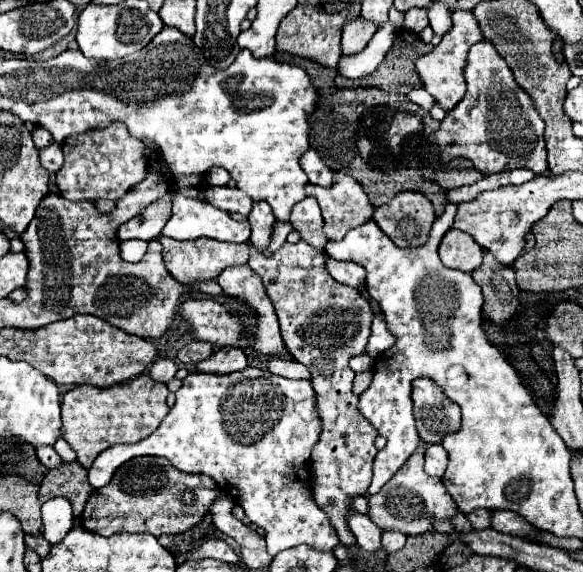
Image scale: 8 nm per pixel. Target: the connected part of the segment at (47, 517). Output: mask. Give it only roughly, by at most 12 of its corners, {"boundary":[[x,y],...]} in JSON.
{"boundary":[[69,499],[41,507],[43,537],[55,545],[73,527]]}

